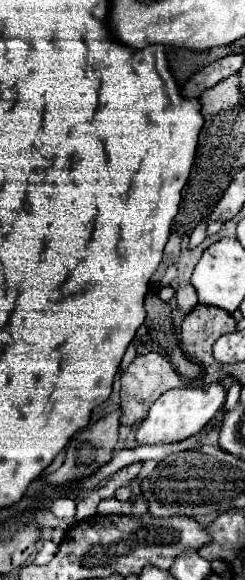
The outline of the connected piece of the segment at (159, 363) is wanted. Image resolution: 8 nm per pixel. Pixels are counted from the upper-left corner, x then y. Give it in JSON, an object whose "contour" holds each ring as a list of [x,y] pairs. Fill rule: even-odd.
{"contour":[[[150,352],[147,355],[137,355],[131,365],[121,373],[121,407],[123,407],[123,415],[121,415],[121,425],[139,425],[143,423],[143,419],[147,417],[149,407],[153,405],[153,401],[163,395],[165,391],[173,389],[173,387],[193,387],[199,381],[183,381],[177,372],[174,371],[172,365],[165,357],[157,352]]]}

